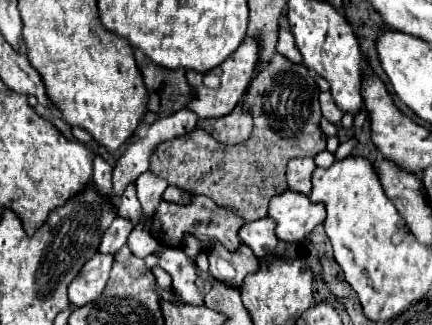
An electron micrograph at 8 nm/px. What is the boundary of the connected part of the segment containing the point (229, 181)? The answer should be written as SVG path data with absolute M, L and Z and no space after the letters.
M274 53L274 57L268 61L268 65L254 77L254 81L248 87L248 93L244 95L244 107L246 113L254 119L254 131L250 139L242 145L222 145L218 143L210 133L202 129L194 129L188 135L164 141L156 147L152 159L150 159L150 171L154 171L158 177L166 179L170 185L180 187L182 191L190 195L206 195L216 201L216 205L222 205L226 209L234 209L244 221L254 221L260 217L266 217L268 213L268 201L286 191L286 165L294 157L314 157L322 149L326 149L326 135L320 129L320 103L318 103L318 85L314 77L310 77L310 71L300 63L288 61L284 55Z

